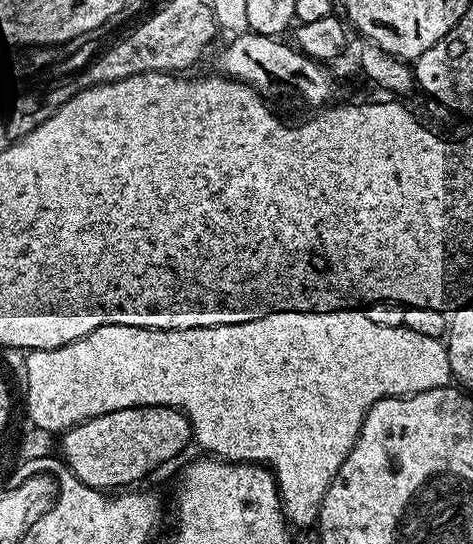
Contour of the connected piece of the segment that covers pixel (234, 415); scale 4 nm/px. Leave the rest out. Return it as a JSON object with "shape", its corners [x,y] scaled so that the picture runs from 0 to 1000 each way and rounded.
{"shape":[[[744,568],[740,572],[698,572],[696,575],[662,575],[660,572],[596,572],[594,575],[569,575],[560,583],[543,583],[543,590],[518,590],[516,594],[495,594],[493,597],[459,597],[457,601],[410,601],[408,605],[323,605],[321,601],[283,601],[281,597],[214,597],[214,605],[197,605],[197,612],[188,612],[180,619],[171,619],[163,627],[154,627],[146,634],[129,634],[121,642],[95,642],[93,645],[61,645],[55,647],[57,658],[57,763],[66,768],[63,783],[99,790],[110,796],[131,796],[144,792],[148,785],[159,785],[165,778],[188,774],[197,767],[214,767],[222,759],[239,759],[247,752],[273,752],[275,748],[374,748],[381,750],[395,772],[404,778],[404,796],[408,801],[410,820],[421,820],[423,831],[436,833],[440,838],[476,844],[484,851],[545,851],[564,860],[581,877],[581,886],[590,890],[590,912],[598,923],[598,945],[607,950],[607,960],[617,971],[668,967],[674,952],[674,932],[683,925],[687,906],[696,899],[696,892],[704,884],[704,877],[712,869],[712,862],[721,862],[721,855],[729,847],[729,840],[738,840],[738,825],[746,825],[746,818],[759,801],[759,790],[767,779],[767,768],[776,763],[780,750],[797,737],[822,733],[831,726],[879,726],[892,719],[905,719],[918,711],[941,711],[956,702],[958,691],[953,673],[949,671],[949,649],[945,647],[945,632],[934,621],[915,623],[907,616],[899,616],[890,608],[875,608],[869,597],[833,601],[822,605],[816,597],[789,597],[789,590],[780,590],[774,570]]]}

